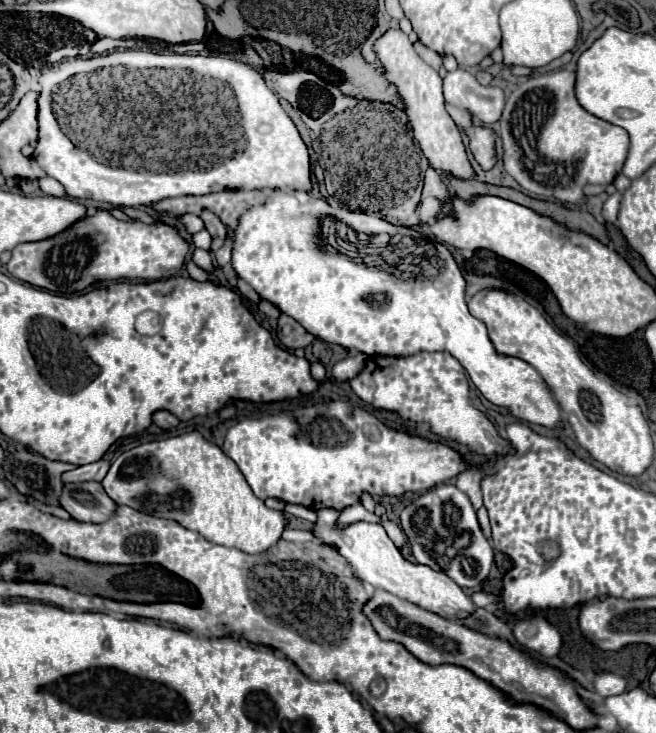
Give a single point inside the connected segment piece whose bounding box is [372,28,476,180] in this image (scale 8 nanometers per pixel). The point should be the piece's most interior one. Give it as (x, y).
(420, 87)

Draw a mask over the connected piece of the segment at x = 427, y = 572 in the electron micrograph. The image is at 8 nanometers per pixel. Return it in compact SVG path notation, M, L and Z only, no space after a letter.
M322 508L318 510L318 522L316 522L316 536L318 542L336 544L338 552L350 562L354 572L360 580L372 584L374 588L386 590L398 598L404 598L408 602L418 604L424 610L430 610L438 616L444 616L448 620L462 620L468 614L476 610L472 600L464 594L464 590L448 578L444 572L436 572L430 566L422 566L418 562L410 562L402 556L398 546L390 540L386 530L380 524L368 524L368 522L356 522L346 528L336 528L336 518L340 511L334 508Z

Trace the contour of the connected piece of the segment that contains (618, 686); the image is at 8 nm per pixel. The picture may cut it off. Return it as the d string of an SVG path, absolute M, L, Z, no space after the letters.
M598 674L594 678L594 686L602 698L608 698L610 694L624 694L626 692L626 680L620 676L614 676L614 674Z

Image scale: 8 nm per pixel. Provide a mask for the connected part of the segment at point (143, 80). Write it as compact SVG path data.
M124 50L124 52L112 52L96 58L62 60L56 66L44 68L40 82L42 82L42 94L38 98L40 132L38 132L38 144L34 148L34 158L46 170L48 176L56 178L66 188L66 194L70 198L92 200L92 202L110 204L110 206L140 208L170 196L186 196L186 194L198 196L198 194L212 194L222 190L264 190L264 188L282 190L284 186L292 190L302 190L302 192L312 190L308 148L300 138L294 122L282 110L278 96L274 96L274 92L266 86L264 78L254 68L226 54L192 56L192 54L154 54L154 52L142 52L142 50Z

